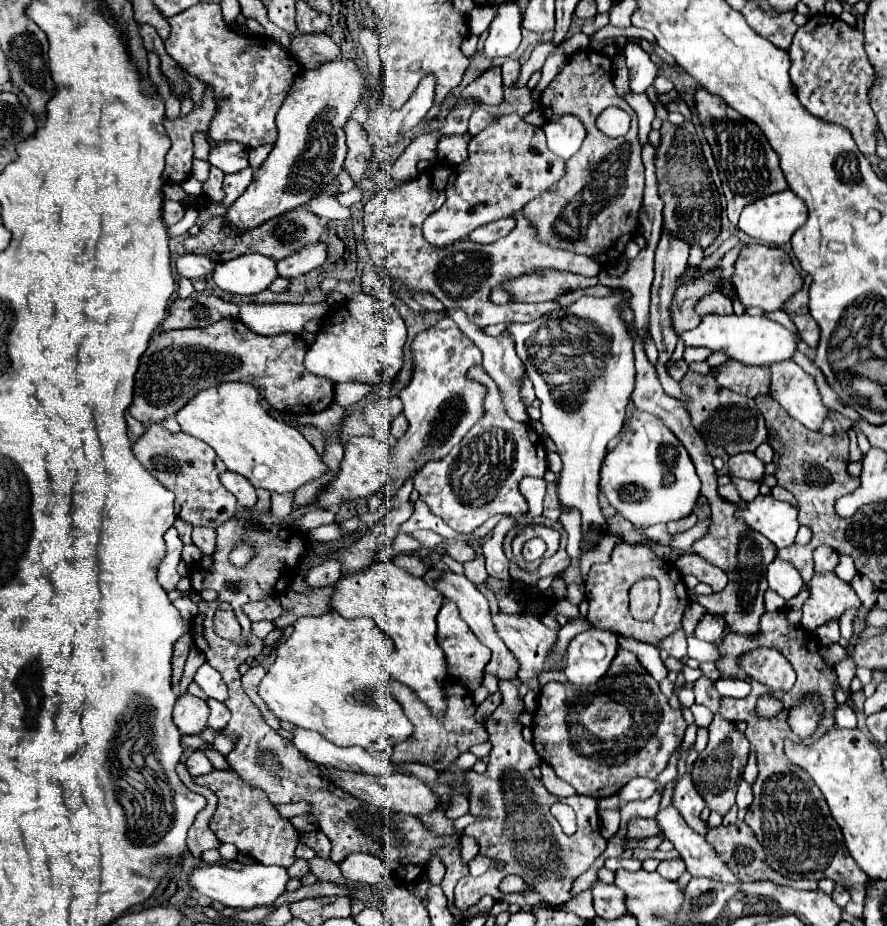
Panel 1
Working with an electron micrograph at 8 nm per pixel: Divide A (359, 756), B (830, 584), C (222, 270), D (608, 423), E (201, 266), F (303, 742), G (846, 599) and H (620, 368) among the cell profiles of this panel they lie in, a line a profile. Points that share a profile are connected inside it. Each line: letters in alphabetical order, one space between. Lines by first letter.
A F
B G
C
D H
E

